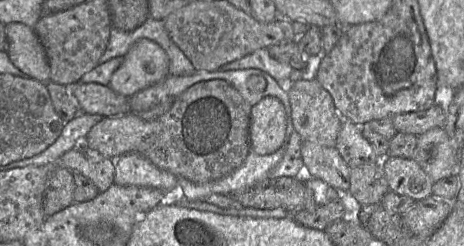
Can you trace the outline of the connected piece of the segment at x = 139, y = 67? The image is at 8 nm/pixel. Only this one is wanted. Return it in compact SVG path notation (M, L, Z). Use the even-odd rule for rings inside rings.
M143 38L133 44L120 67L112 74L109 86L131 98L137 92L169 76L169 58L154 41Z

